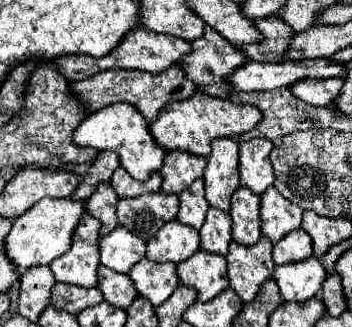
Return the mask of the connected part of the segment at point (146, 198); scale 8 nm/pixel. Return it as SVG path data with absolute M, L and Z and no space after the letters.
M144 193L132 199L120 199L116 205L118 223L148 241L164 223L176 219L178 195Z

